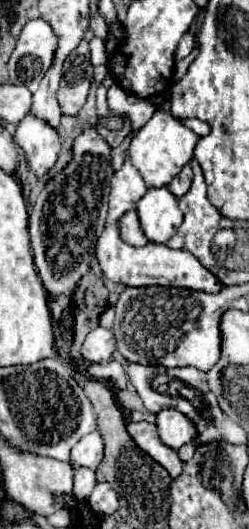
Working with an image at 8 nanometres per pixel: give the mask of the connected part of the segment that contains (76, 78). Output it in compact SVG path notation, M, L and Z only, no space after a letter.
M83 39L63 63L63 79L57 91L61 113L75 115L83 107L91 87L91 79L93 65L89 59L89 43Z

